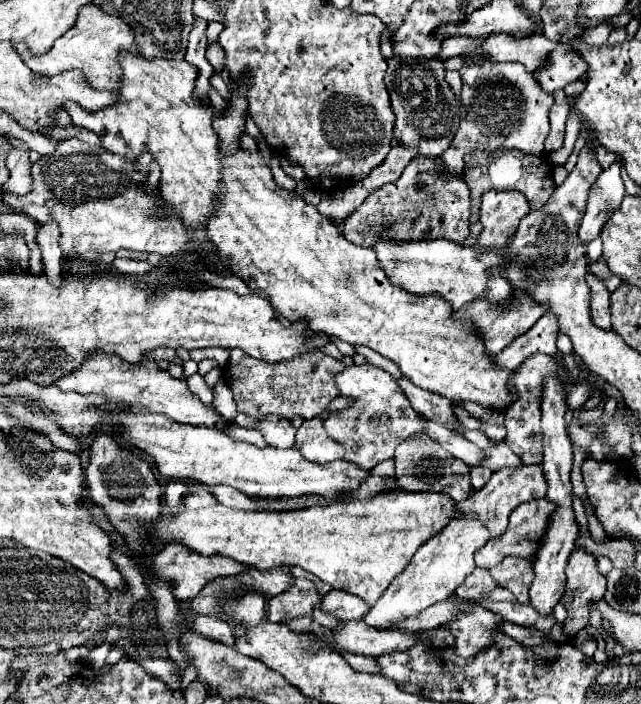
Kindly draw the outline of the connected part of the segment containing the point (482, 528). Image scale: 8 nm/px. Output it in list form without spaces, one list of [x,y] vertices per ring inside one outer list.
[[[541,464],[535,466],[519,466],[519,468],[503,468],[493,472],[491,480],[477,490],[473,496],[469,496],[465,502],[457,504],[457,508],[463,512],[463,516],[451,520],[451,524],[445,528],[445,532],[431,538],[427,544],[423,544],[407,570],[397,576],[391,586],[385,590],[381,600],[365,614],[363,622],[367,626],[385,630],[397,624],[403,618],[415,616],[421,610],[429,608],[435,602],[441,602],[455,594],[455,590],[465,582],[465,578],[475,570],[473,554],[491,538],[497,538],[501,532],[505,532],[505,526],[509,522],[511,512],[529,500],[543,498],[547,492],[547,484],[543,478]]]

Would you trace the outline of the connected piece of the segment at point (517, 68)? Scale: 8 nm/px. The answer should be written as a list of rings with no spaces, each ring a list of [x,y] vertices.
[[[467,64],[461,70],[461,102],[465,106],[465,118],[453,138],[453,144],[441,156],[451,176],[463,174],[463,156],[475,148],[519,150],[523,154],[539,156],[543,152],[545,136],[549,134],[549,108],[553,96],[541,92],[533,74],[523,64]]]

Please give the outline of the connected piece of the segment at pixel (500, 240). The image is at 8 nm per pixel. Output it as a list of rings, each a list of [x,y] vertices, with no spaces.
[[[489,190],[481,200],[481,218],[483,232],[477,242],[481,248],[505,248],[511,236],[517,232],[517,226],[523,216],[531,212],[527,198],[521,192],[513,190]]]

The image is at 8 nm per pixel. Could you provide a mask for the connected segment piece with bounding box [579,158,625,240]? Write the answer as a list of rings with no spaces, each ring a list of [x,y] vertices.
[[[617,158],[609,168],[605,168],[589,192],[587,212],[585,212],[583,224],[579,228],[579,232],[589,234],[587,236],[589,240],[599,236],[597,232],[601,232],[601,228],[605,226],[609,212],[613,212],[613,208],[617,208],[625,196],[623,180],[619,176],[621,164],[623,164],[623,160]]]

